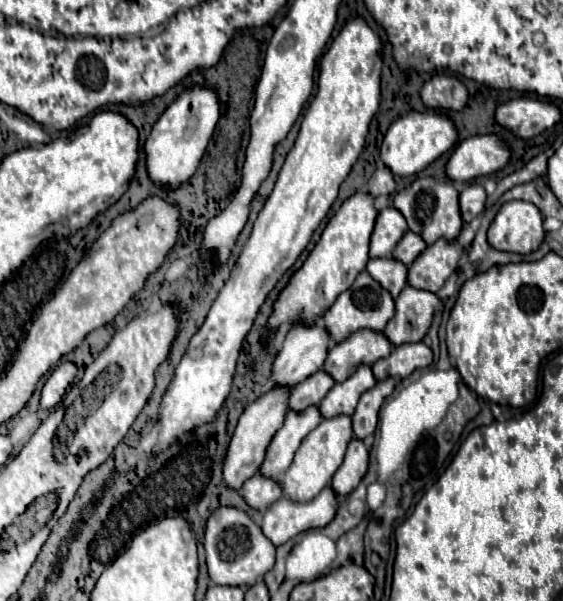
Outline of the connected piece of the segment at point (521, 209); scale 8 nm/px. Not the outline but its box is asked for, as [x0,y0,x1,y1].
[489,200,543,254]

